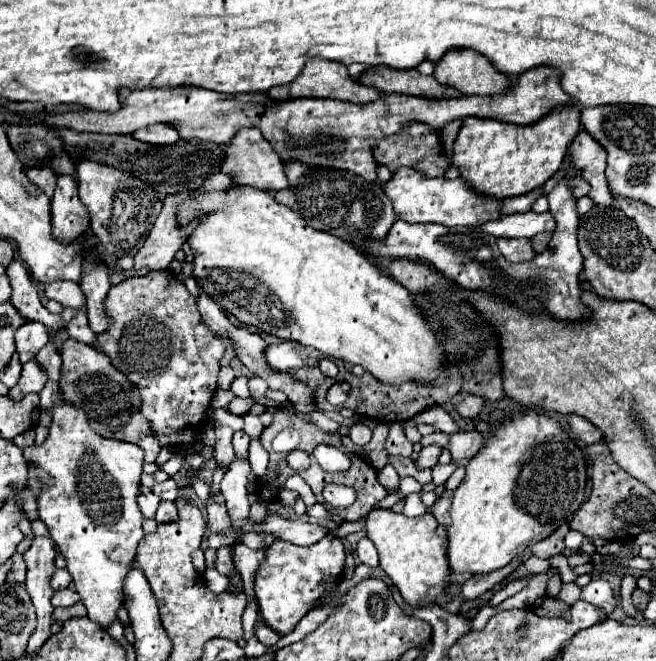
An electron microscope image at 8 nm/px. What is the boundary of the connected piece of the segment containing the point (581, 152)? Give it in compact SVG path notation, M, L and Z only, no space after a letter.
M581 128L573 144L569 146L569 154L575 168L581 170L581 178L585 178L591 184L589 196L593 198L593 202L607 208L613 206L615 200L605 180L605 166L607 166L605 148L601 148L601 144L597 144L597 140L593 140L593 136L589 136L585 128Z

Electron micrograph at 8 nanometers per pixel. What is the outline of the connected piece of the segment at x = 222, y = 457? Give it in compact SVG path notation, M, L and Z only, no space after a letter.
M215 428L215 434L217 434L215 460L217 460L217 464L229 464L235 458L233 446L231 446L231 438L233 438L235 430L231 430L231 428Z

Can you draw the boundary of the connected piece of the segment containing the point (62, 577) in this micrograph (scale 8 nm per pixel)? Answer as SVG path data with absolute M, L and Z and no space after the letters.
M63 568L63 570L55 570L53 576L51 576L51 588L57 592L57 590L63 590L71 584L71 576L69 572Z

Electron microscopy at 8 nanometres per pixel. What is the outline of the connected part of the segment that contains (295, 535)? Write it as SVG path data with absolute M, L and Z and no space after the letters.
M269 514L263 524L247 522L243 526L243 532L271 532L291 544L309 546L321 540L325 534L329 534L329 528L321 524L309 524L303 520L287 520L287 518L279 518L277 514Z

